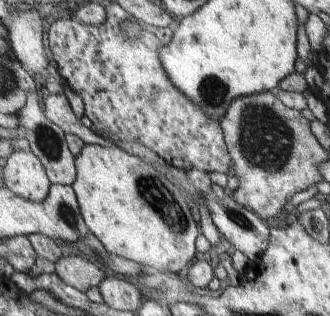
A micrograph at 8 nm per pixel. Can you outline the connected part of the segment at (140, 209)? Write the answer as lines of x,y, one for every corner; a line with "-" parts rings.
87,144
76,158
76,169
78,177
72,187
78,196
79,208
91,234
100,240
109,254
129,259
146,270
172,274
196,262
200,225
195,223
191,215
193,209
189,205
187,195
174,185
163,171
119,147
107,148

